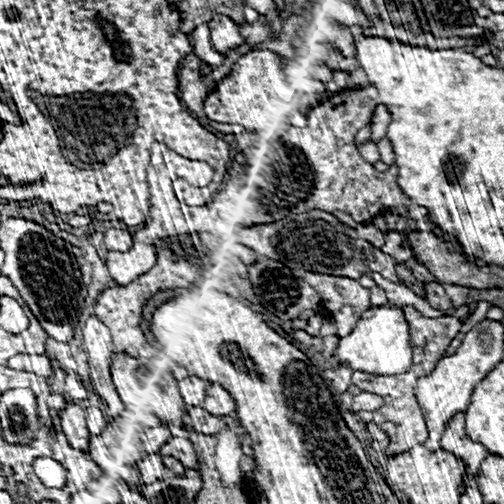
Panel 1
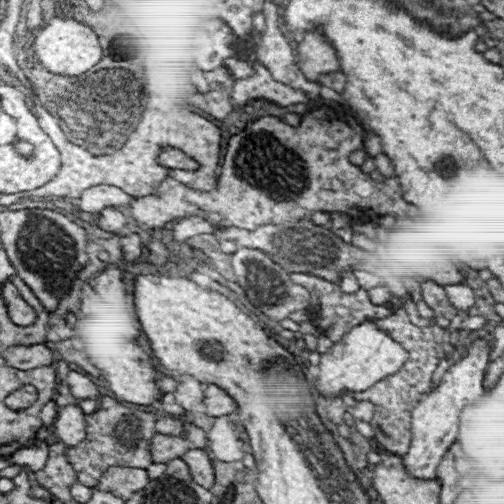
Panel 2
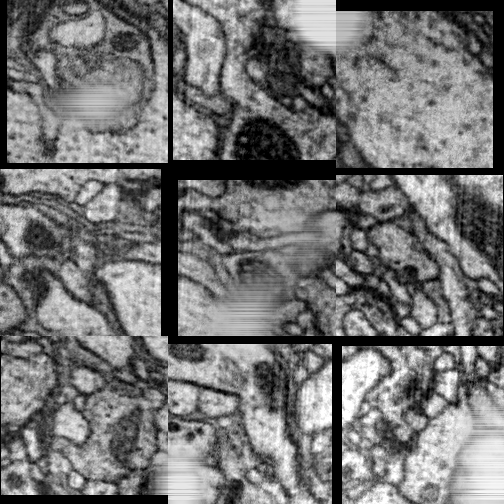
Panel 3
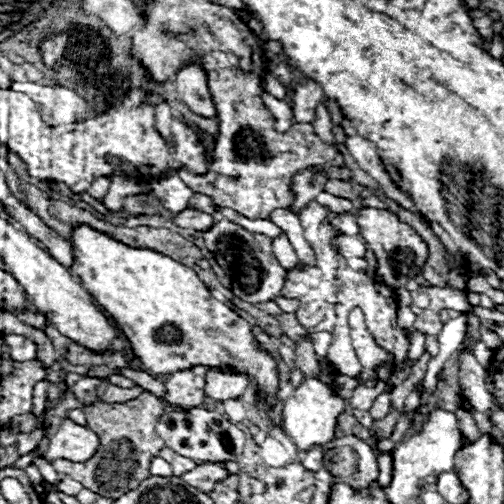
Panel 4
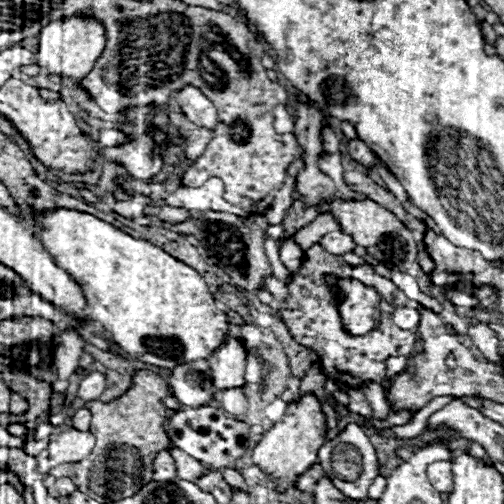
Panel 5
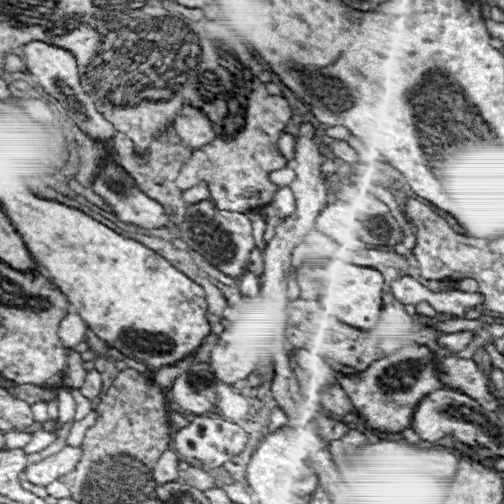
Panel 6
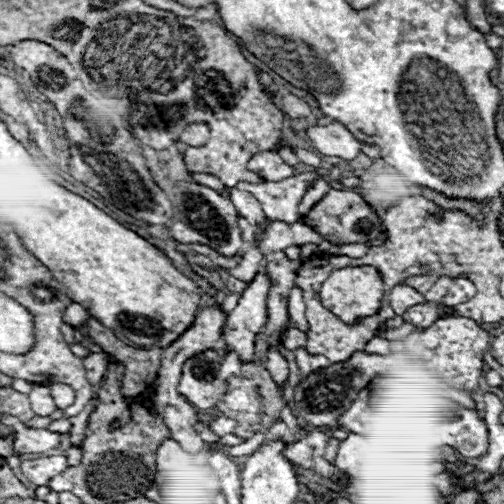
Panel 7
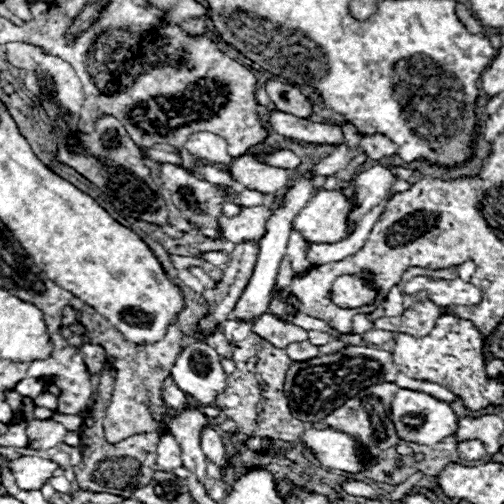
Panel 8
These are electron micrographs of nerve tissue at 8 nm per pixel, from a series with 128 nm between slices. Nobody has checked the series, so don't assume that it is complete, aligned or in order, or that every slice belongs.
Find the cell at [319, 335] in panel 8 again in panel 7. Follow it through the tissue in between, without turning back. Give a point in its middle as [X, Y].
[296, 303]

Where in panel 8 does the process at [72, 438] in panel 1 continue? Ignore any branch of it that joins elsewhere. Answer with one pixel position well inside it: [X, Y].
[31, 473]

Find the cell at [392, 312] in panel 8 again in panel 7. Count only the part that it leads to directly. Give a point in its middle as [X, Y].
[401, 297]

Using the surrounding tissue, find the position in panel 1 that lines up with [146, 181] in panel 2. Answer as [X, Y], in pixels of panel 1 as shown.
[143, 187]

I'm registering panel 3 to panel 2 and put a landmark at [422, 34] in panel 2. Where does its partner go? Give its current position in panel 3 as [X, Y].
[411, 44]

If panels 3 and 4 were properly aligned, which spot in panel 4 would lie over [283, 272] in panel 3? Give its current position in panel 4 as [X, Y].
[273, 261]

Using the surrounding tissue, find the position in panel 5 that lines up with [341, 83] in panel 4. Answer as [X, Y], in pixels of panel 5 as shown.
[341, 83]

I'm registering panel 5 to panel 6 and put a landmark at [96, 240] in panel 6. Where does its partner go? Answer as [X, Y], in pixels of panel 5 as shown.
[98, 233]

